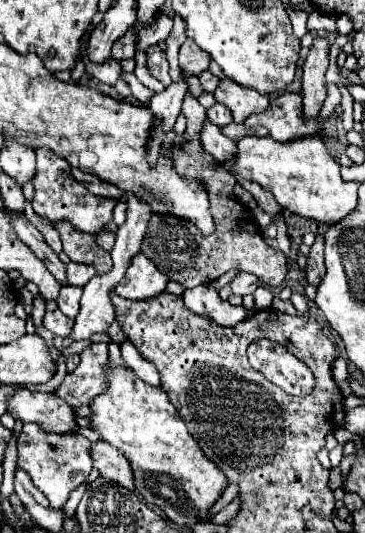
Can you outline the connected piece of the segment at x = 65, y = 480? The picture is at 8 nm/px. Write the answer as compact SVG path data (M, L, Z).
M27 423L21 429L17 445L19 445L17 465L23 467L31 475L35 487L39 487L39 491L43 491L47 495L49 503L55 509L65 505L65 501L69 499L69 493L75 487L79 487L93 469L91 441L79 433L55 435L55 433L43 431L41 425L37 425L37 423Z

